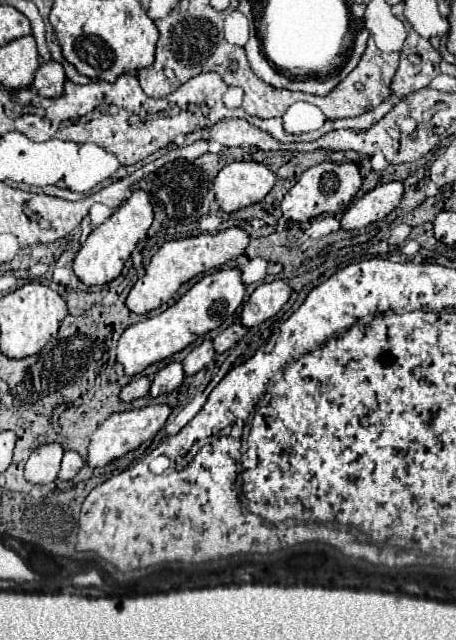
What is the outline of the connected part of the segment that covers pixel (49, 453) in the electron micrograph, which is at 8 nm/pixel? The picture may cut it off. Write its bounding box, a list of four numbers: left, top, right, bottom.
[25,443,63,485]

